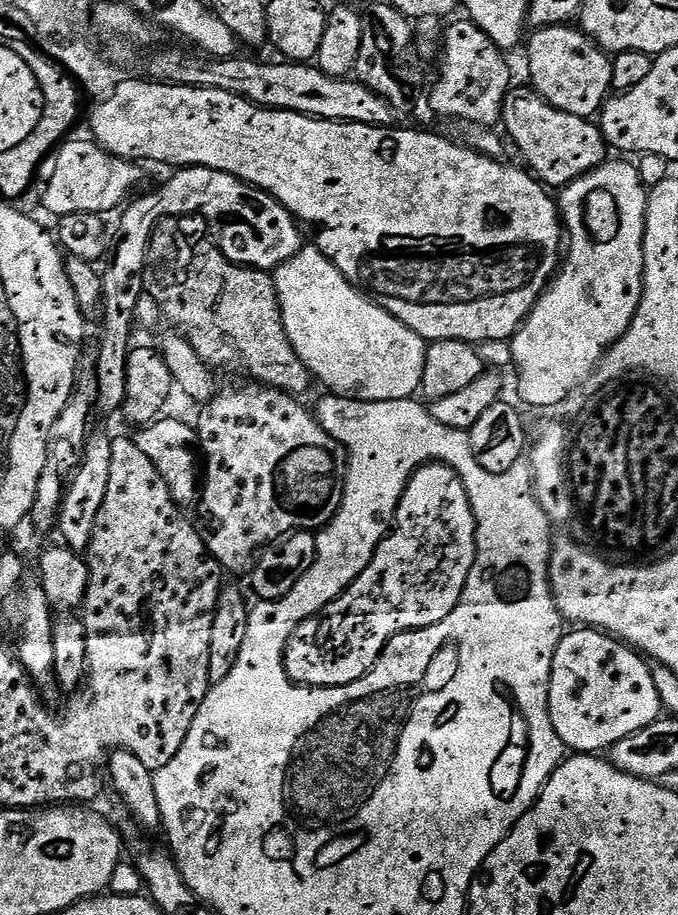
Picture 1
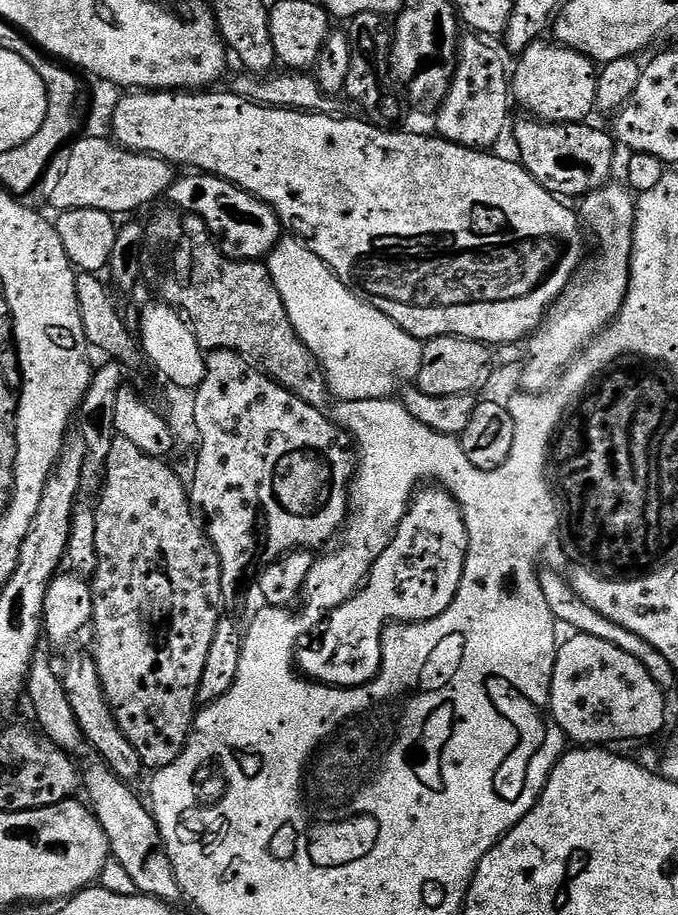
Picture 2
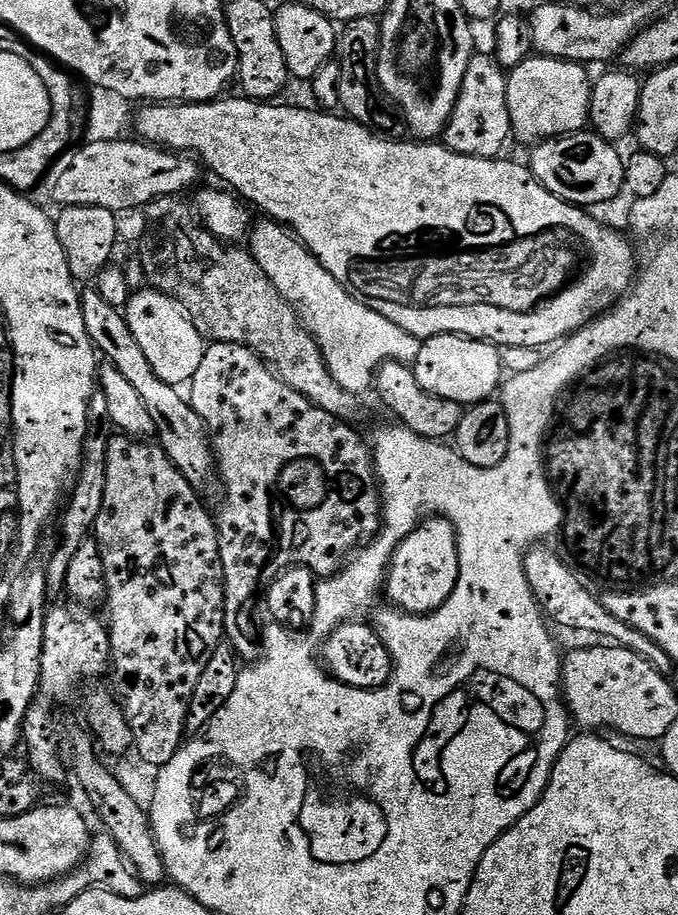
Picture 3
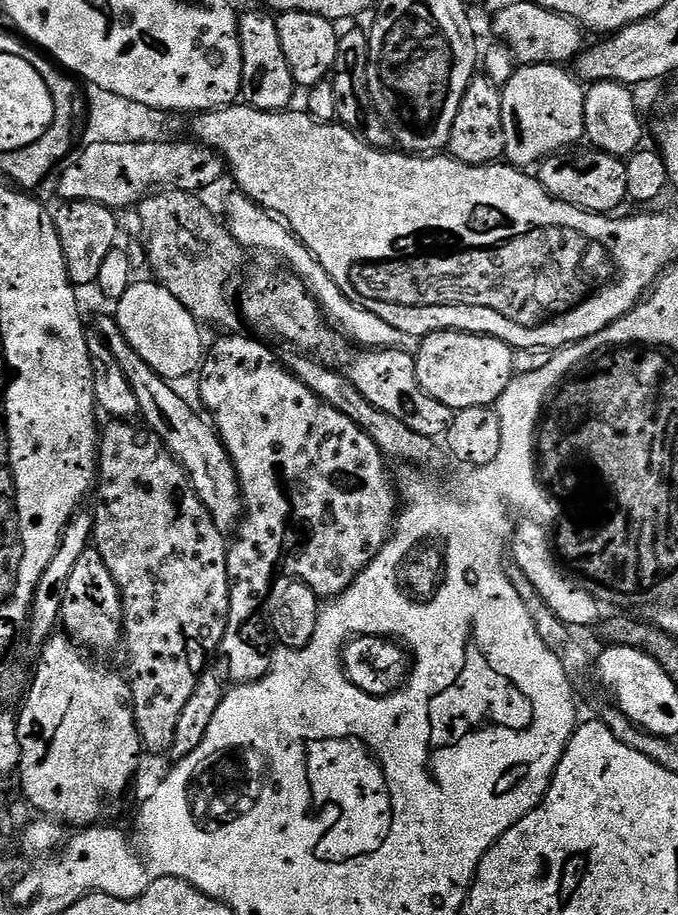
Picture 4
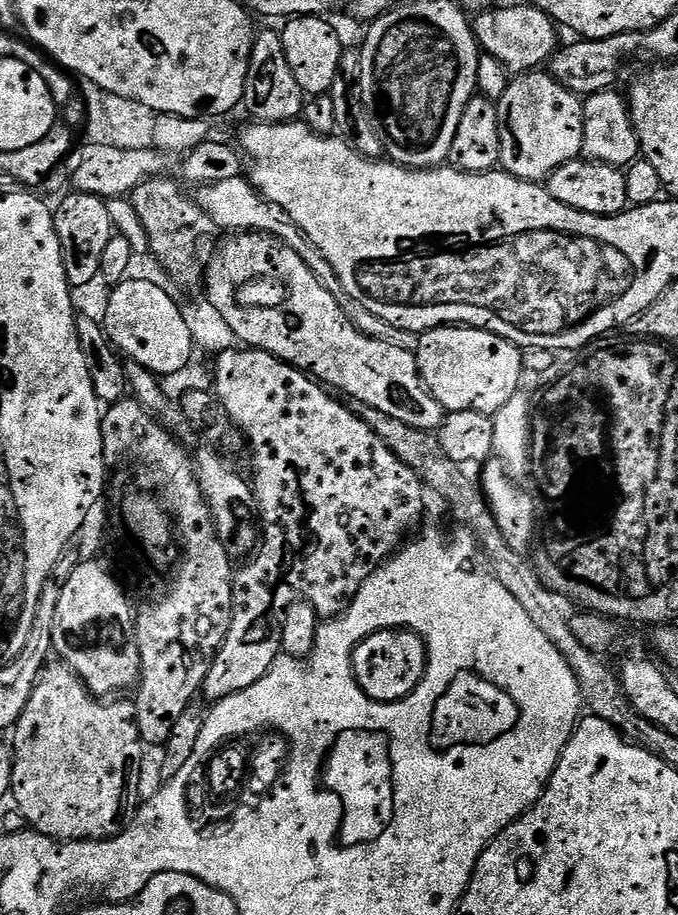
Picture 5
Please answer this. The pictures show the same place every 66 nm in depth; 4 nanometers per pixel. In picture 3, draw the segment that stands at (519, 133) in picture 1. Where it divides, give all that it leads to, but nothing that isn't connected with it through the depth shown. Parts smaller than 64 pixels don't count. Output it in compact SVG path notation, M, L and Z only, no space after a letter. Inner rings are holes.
M585 130L582 132L570 132L567 136L553 136L551 140L541 140L531 149L532 157L526 160L533 178L550 194L565 200L567 204L574 204L585 210L595 209L595 204L608 204L619 192L625 191L624 186L624 161L625 157L615 143L602 138L597 132Z

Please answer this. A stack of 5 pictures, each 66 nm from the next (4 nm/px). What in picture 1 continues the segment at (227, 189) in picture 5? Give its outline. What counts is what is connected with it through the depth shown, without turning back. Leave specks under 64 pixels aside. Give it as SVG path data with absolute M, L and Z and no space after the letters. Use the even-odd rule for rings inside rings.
M315 246L301 247L285 264L274 270L276 293L280 299L282 322L298 358L311 375L325 384L333 396L362 402L411 400L421 391L428 344L410 326L394 318L382 306L372 303L346 279Z

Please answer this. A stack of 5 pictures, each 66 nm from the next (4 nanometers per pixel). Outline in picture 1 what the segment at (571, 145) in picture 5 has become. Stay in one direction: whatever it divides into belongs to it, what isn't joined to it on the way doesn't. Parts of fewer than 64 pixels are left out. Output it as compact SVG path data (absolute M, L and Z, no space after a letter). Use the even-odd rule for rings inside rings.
M559 24L553 28L537 28L527 37L526 48L528 44L528 76L530 81L530 87L532 91L537 92L542 100L545 100L550 106L554 106L558 110L566 110L566 114L578 114L579 116L586 116L589 118L595 117L600 112L601 108L605 104L606 97L609 95L612 88L612 61L609 53L605 52L603 48L599 48L593 40L591 40L586 33L581 32L579 27L565 26Z

